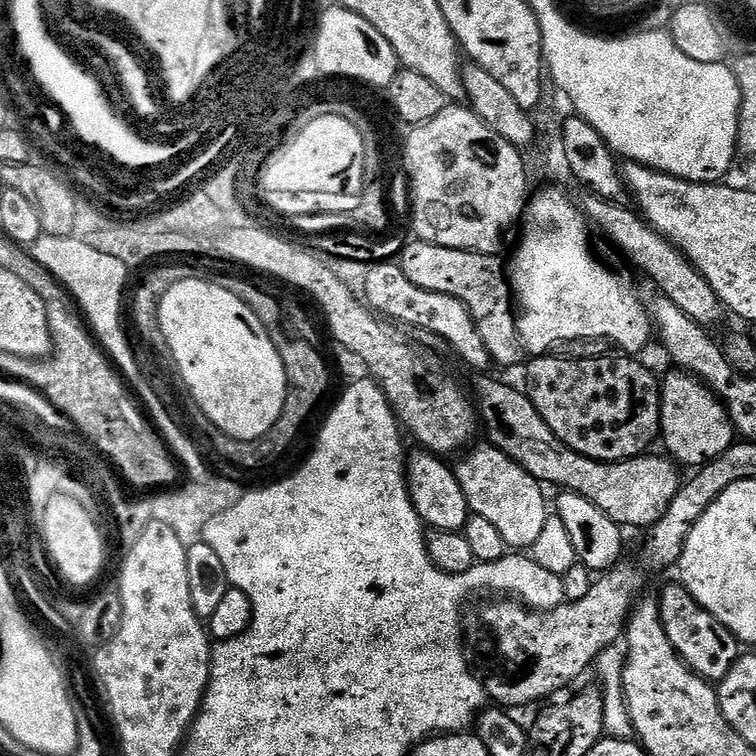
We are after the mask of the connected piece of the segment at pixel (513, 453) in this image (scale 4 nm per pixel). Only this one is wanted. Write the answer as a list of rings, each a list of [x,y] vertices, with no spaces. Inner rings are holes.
[[[488,384],[484,388],[484,396],[488,404],[496,408],[496,416],[488,420],[488,436],[495,447],[505,452],[515,464],[521,466],[531,474],[541,485],[557,484],[557,489],[565,492],[573,492],[598,506],[602,514],[606,514],[615,524],[628,528],[641,528],[647,530],[656,524],[666,514],[666,506],[674,502],[674,494],[678,494],[682,483],[681,469],[667,455],[652,456],[645,454],[635,456],[629,460],[614,460],[605,462],[602,460],[591,460],[582,454],[578,454],[572,448],[568,448],[552,431],[550,426],[538,414],[538,410],[532,405],[532,400],[520,389],[511,388],[508,384]]]

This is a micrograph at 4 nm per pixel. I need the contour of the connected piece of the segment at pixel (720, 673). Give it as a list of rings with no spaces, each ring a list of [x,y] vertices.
[[[679,582],[666,585],[658,593],[658,599],[660,621],[666,630],[666,638],[670,638],[674,646],[676,655],[701,680],[709,682],[724,680],[742,652],[736,635],[726,626],[722,626],[722,622],[718,622],[718,618],[714,618],[711,612],[705,610]]]

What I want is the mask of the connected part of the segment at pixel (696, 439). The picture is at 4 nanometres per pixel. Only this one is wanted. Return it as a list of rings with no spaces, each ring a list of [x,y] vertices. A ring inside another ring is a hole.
[[[672,370],[665,380],[659,385],[660,390],[660,436],[662,444],[666,449],[667,455],[671,457],[677,465],[692,464],[699,466],[708,464],[718,454],[722,454],[734,442],[734,429],[732,420],[728,417],[727,407],[718,399],[715,392],[707,384],[696,379],[695,376],[683,371]]]

